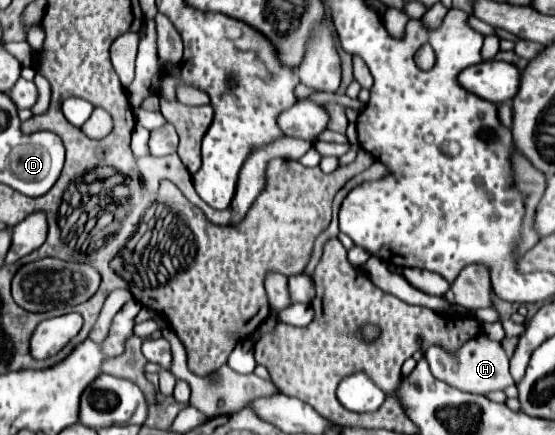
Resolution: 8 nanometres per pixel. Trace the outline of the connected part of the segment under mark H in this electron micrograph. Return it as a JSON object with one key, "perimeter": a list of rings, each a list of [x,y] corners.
{"perimeter":[[[481,334],[476,340],[470,340],[462,346],[462,352],[458,356],[446,356],[442,348],[430,348],[426,350],[426,360],[430,366],[430,372],[434,378],[462,390],[462,392],[472,392],[472,394],[482,394],[486,396],[488,392],[494,390],[506,390],[508,386],[514,384],[510,370],[508,370],[508,356],[500,342],[492,342]]]}

